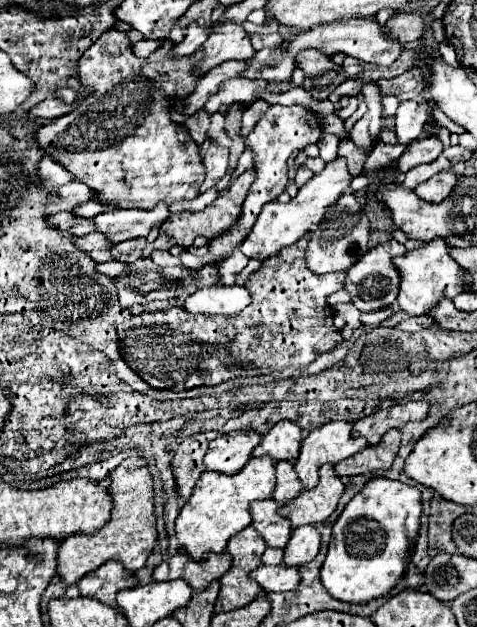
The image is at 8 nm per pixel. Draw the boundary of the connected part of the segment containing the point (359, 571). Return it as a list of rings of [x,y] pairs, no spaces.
[[[386,477],[370,479],[332,525],[332,541],[320,569],[326,591],[346,603],[366,603],[386,595],[404,575],[410,537],[418,533],[420,513],[422,501],[416,487]]]

